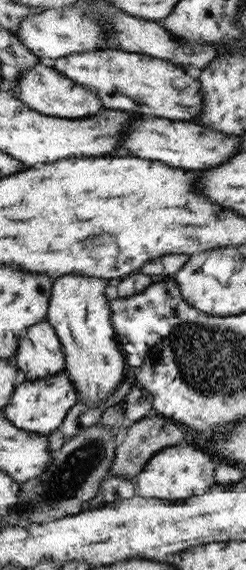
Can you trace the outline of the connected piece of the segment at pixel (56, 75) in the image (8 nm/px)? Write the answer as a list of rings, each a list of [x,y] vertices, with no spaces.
[[[45,61],[22,72],[16,92],[24,103],[28,103],[36,111],[47,113],[49,116],[70,119],[86,118],[92,117],[104,109],[103,101],[95,92],[56,71],[49,62]]]

